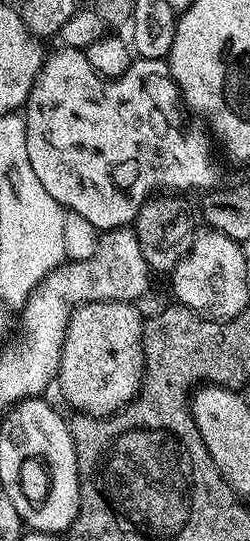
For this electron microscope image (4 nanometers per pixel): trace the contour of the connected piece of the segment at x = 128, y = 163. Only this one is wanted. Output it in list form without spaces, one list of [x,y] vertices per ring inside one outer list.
[[[60,46],[58,50],[53,52],[52,55],[50,52],[50,55],[44,60],[43,68],[38,78],[35,79],[35,85],[25,104],[29,162],[33,165],[33,173],[37,173],[41,185],[45,185],[45,189],[49,192],[49,197],[53,197],[53,201],[57,201],[70,214],[85,217],[85,221],[89,221],[89,225],[96,227],[100,233],[106,233],[108,231],[118,231],[134,224],[135,219],[139,216],[139,210],[156,193],[187,193],[183,191],[207,193],[219,183],[217,182],[219,171],[215,168],[215,159],[211,156],[211,143],[207,140],[206,133],[201,128],[194,127],[191,123],[187,123],[183,127],[184,108],[181,106],[179,87],[175,80],[171,78],[171,67],[167,64],[166,59],[136,58],[124,75],[116,79],[105,79],[102,75],[97,74],[93,65],[89,65],[86,50],[64,46]]]

